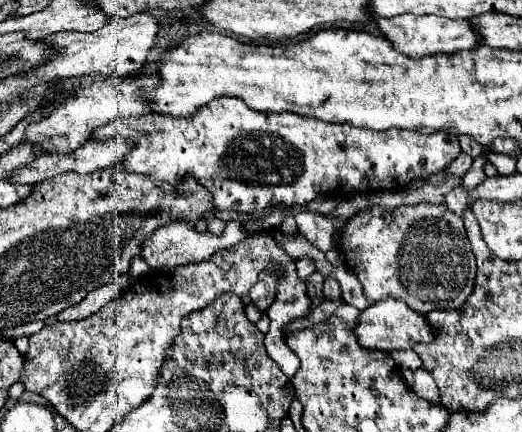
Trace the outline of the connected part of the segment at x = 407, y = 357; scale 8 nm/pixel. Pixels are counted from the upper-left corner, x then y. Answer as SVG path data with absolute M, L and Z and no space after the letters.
M404 349L404 351L392 351L390 353L392 355L392 359L396 361L396 365L400 367L400 369L418 369L418 367L422 367L422 361L420 361L420 357L416 357L416 353L412 351L412 349Z

